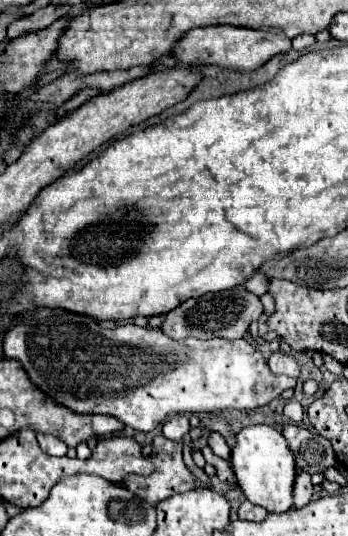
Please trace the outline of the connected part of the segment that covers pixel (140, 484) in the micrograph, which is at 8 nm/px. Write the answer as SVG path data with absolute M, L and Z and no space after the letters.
M157 435L152 442L152 452L150 454L151 461L155 466L155 473L151 473L149 477L139 477L139 475L133 475L129 479L125 479L125 487L129 487L137 497L157 505L159 501L163 499L169 499L177 493L187 493L187 491L193 491L197 489L195 485L195 479L193 479L193 473L185 467L185 461L183 461L183 441L171 441L163 435Z

